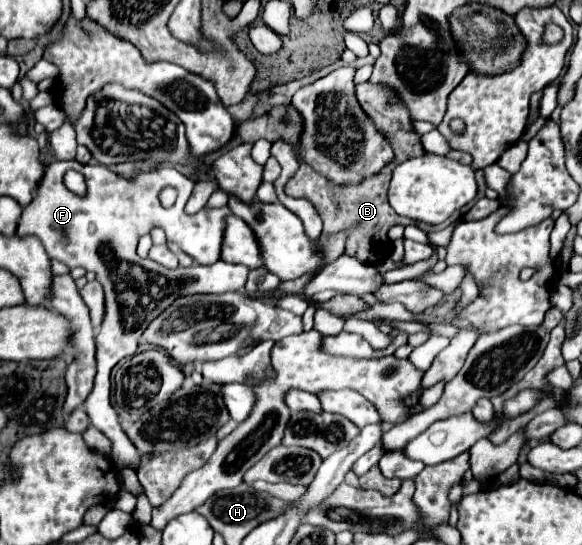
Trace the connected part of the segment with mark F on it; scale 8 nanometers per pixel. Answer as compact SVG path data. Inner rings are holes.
M76 160L54 162L46 168L42 182L36 186L34 198L24 208L18 222L20 234L36 234L48 256L64 262L70 270L82 266L96 272L96 280L102 284L106 294L106 312L96 336L96 362L98 374L94 390L84 402L92 426L96 426L104 436L112 440L112 460L118 466L140 466L140 452L124 434L118 422L118 412L110 404L110 372L126 356L134 356L138 348L138 338L148 328L148 324L158 318L170 302L170 286L156 284L156 262L144 260L136 254L136 244L142 234L152 228L162 226L168 240L178 245L188 256L198 260L198 264L212 264L220 260L224 224L232 214L228 206L222 208L202 208L198 214L186 214L184 206L190 198L190 180L170 166L160 166L152 172L142 172L128 180L118 176L100 164L82 166ZM76 170L86 178L88 196L78 198L64 186L64 174ZM164 186L174 186L178 190L178 200L172 208L164 208L158 194Z

